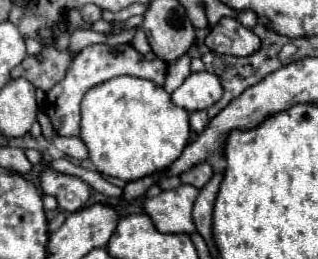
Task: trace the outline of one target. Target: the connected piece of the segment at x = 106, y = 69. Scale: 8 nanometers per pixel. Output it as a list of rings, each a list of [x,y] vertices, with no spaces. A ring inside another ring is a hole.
[[[94,44],[84,48],[72,62],[66,72],[66,78],[58,82],[46,96],[48,96],[48,116],[58,136],[80,136],[80,100],[82,96],[96,84],[102,84],[116,76],[138,76],[152,80],[156,84],[164,84],[168,64],[164,60],[144,60],[144,56],[132,44],[118,44],[110,48],[108,44]]]

